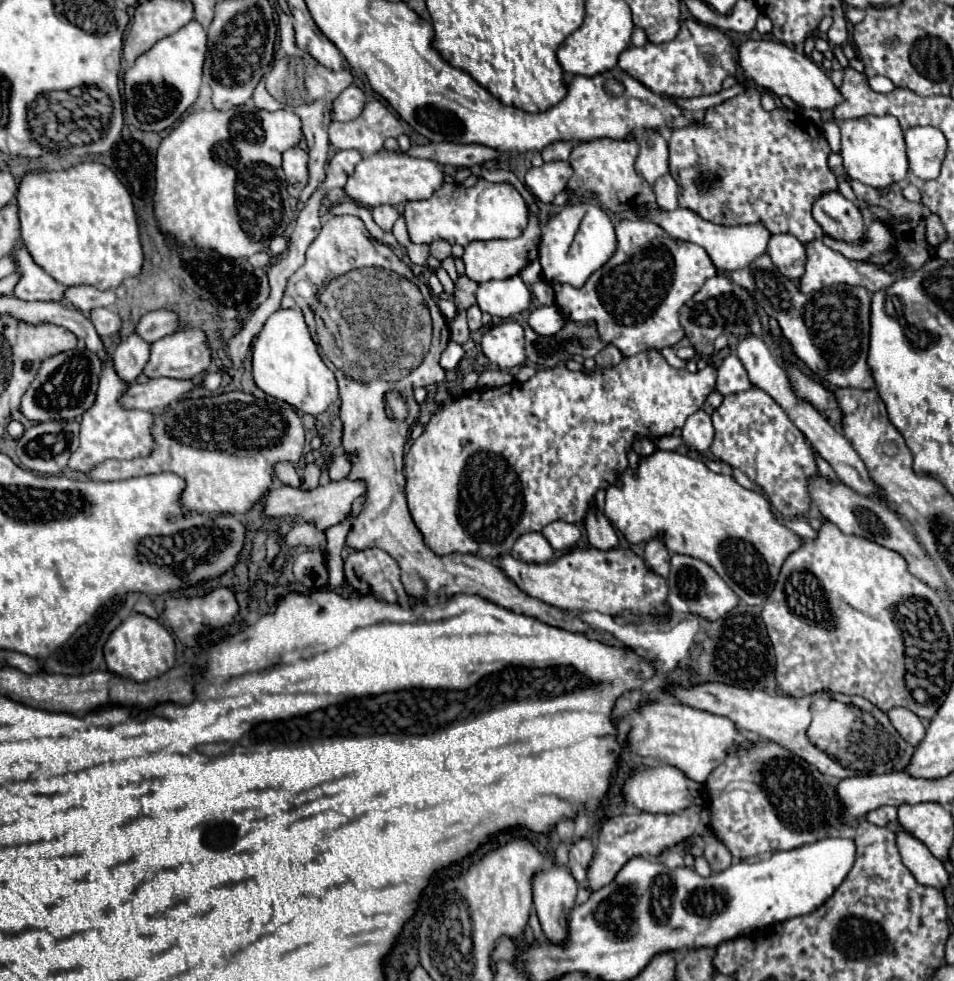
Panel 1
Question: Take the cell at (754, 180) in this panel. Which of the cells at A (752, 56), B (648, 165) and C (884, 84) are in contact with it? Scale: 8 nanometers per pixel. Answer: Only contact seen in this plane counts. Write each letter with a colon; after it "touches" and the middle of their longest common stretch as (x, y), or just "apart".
A: touches (755, 85)
B: touches (668, 153)
C: apart

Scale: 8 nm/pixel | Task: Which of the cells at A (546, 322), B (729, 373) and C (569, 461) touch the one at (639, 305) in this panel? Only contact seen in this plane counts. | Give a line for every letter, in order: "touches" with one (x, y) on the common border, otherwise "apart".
A: touches (560, 311)
B: apart
C: touches (641, 352)

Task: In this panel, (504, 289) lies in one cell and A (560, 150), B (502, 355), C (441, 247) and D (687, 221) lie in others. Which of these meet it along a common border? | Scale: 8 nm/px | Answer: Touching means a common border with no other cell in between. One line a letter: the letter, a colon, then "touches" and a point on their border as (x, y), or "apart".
A: apart
B: touches (505, 319)
C: apart
D: apart

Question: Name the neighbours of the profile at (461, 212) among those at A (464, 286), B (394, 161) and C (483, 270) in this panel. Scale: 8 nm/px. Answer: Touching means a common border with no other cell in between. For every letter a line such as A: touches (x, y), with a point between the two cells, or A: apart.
A: apart
B: touches (424, 198)
C: touches (500, 238)

